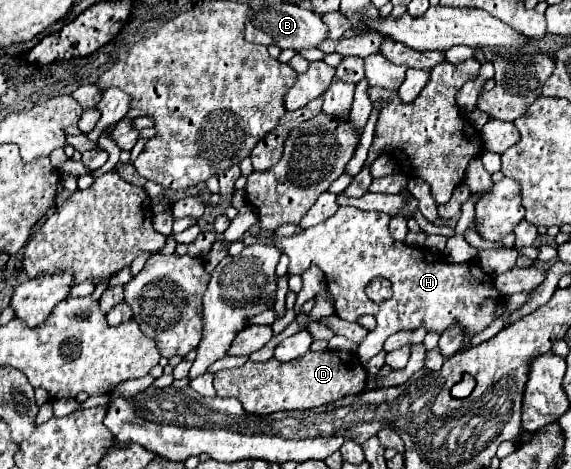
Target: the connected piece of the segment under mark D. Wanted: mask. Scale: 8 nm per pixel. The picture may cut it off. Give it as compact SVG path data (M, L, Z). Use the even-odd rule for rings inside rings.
M312 352L292 362L278 362L276 358L268 362L246 362L242 368L220 370L214 374L216 396L234 396L242 402L248 414L272 414L278 410L306 410L322 404L330 404L348 394L360 394L366 388L366 372L350 352Z

